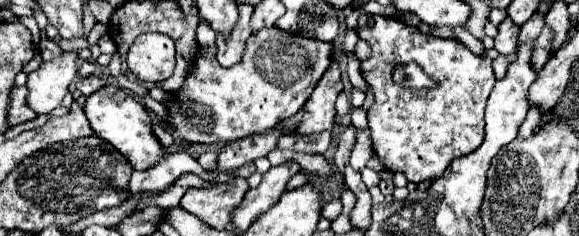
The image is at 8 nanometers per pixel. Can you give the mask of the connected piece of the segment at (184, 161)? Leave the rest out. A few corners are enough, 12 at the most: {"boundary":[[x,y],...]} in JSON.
{"boundary":[[168,153],[152,169],[134,171],[130,195],[162,191],[182,173],[225,183],[234,174],[206,177],[188,153]]}

